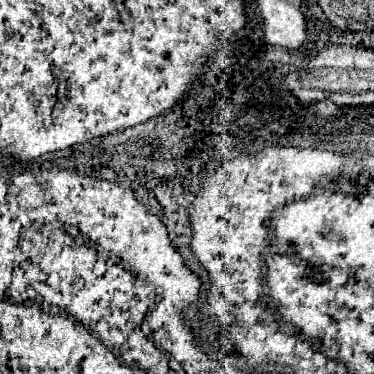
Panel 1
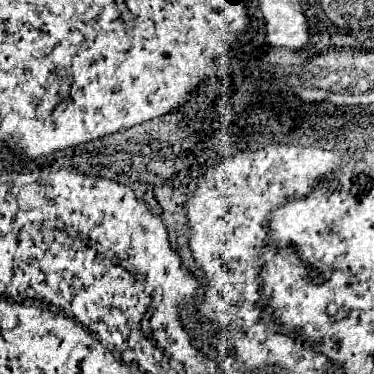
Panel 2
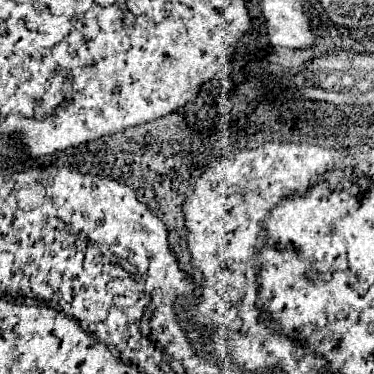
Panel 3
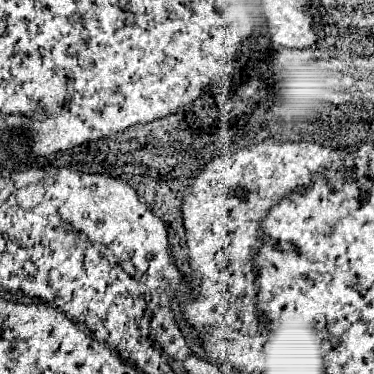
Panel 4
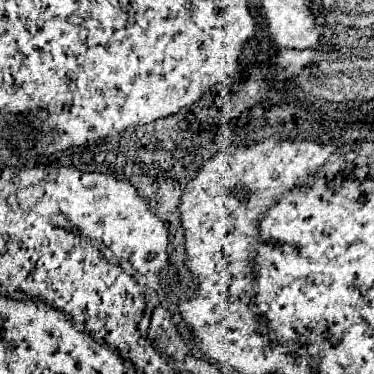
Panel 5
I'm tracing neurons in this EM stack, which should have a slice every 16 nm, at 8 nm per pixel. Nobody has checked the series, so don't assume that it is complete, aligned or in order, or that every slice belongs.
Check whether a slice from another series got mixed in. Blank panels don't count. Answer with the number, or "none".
none

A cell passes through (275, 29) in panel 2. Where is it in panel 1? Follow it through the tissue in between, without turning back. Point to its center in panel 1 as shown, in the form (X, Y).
(280, 0)

